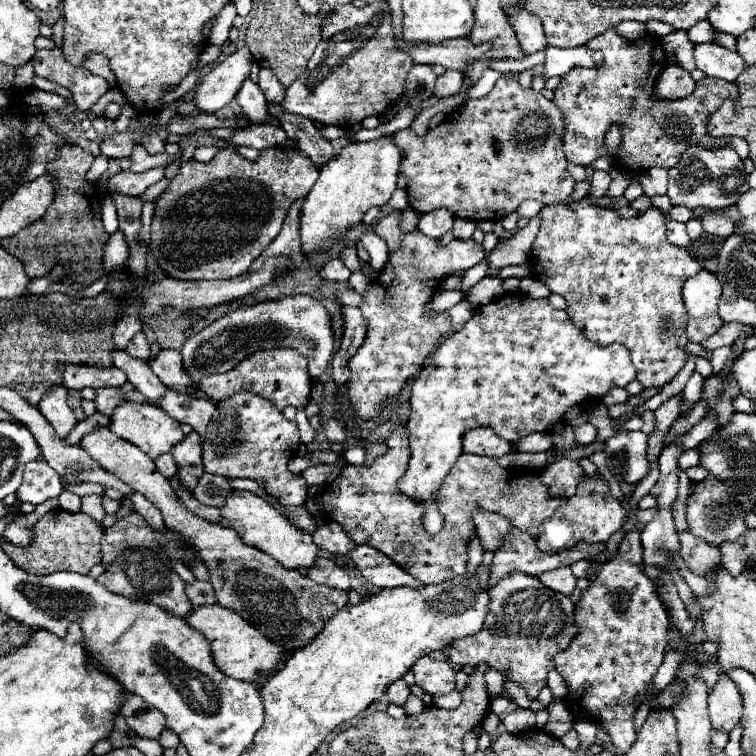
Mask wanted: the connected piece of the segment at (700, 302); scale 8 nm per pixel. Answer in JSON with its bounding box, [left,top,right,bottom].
[683,270,721,344]

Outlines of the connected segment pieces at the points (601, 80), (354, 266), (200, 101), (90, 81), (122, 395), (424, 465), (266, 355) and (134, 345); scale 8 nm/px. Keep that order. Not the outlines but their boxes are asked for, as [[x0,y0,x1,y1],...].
[[553,28,749,172],[339,244,361,270],[197,46,255,114],[33,47,111,112],[95,388,127,418],[397,292,635,536],[199,348,313,410],[127,330,149,360]]

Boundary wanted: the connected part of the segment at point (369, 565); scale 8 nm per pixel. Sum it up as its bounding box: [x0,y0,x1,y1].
[349,544,421,588]

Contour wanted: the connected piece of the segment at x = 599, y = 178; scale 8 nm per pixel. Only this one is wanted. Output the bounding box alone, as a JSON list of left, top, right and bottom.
[591,170,611,196]

